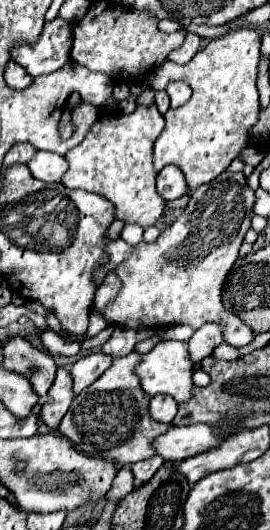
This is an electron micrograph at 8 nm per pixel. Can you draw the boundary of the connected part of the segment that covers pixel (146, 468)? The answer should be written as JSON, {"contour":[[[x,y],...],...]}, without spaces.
{"contour":[[[152,456],[152,458],[148,458],[148,460],[140,460],[140,462],[132,464],[134,480],[136,480],[138,484],[148,482],[148,478],[152,478],[162,464],[164,464],[164,460],[162,460],[160,456]]]}

